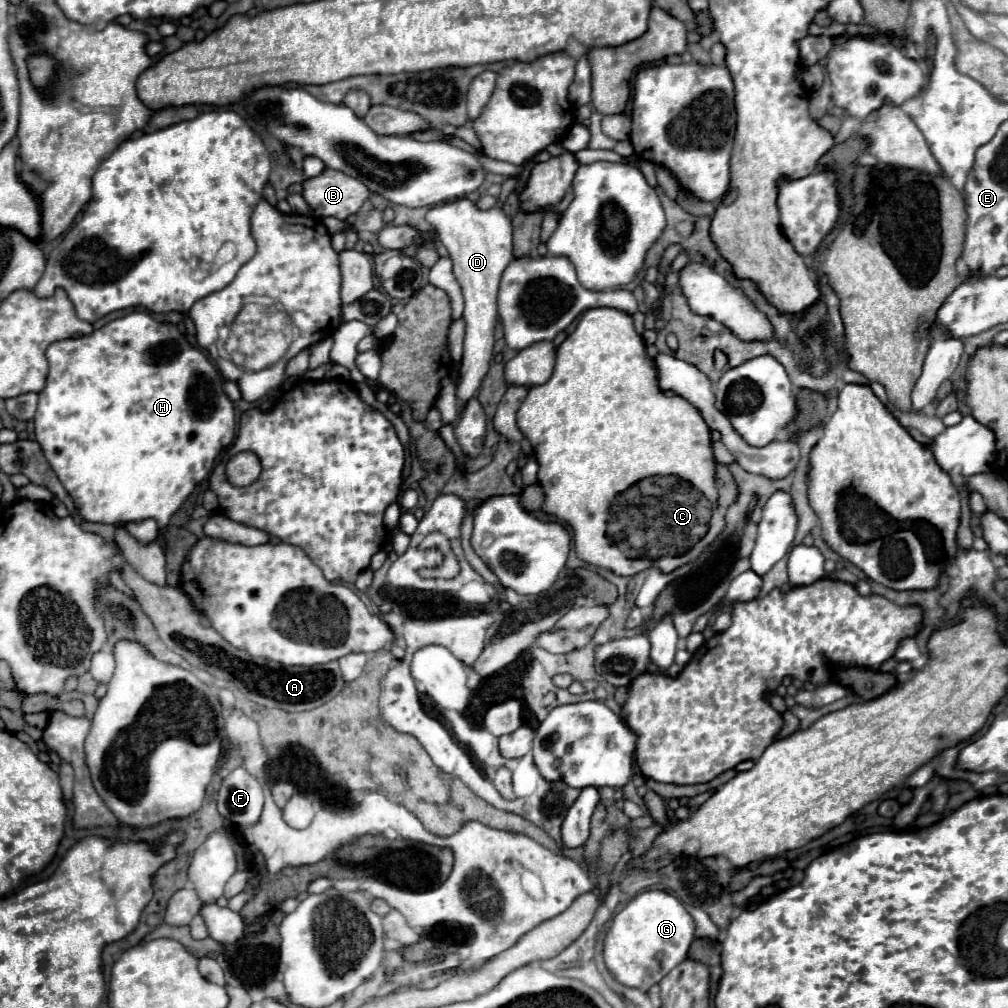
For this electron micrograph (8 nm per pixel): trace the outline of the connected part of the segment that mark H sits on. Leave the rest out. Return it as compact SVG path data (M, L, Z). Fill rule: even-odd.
M136 311L136 313L130 313L122 319L110 321L90 335L56 341L46 349L46 359L50 363L50 373L48 373L46 387L38 393L40 399L38 399L38 411L36 411L36 417L34 417L36 441L40 443L46 461L52 465L52 469L60 477L62 485L66 487L66 491L74 499L80 515L86 521L112 523L112 525L124 525L124 523L130 523L130 521L138 523L138 521L144 521L148 517L154 517L158 521L160 529L166 529L172 513L194 491L194 487L210 475L216 457L234 439L236 415L234 415L232 401L222 391L224 377L218 373L218 369L208 361L208 357L200 349L194 349L184 339L184 335L178 331L176 325L158 323L148 313L142 313L142 311Z

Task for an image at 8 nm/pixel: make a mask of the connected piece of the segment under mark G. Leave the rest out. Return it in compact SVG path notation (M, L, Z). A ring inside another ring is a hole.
M644 891L630 899L614 917L604 937L602 957L618 983L648 991L652 985L660 983L670 969L686 959L692 939L694 921L684 905L666 891Z

